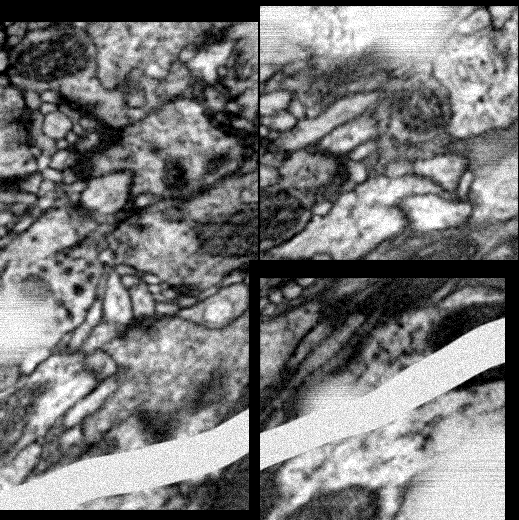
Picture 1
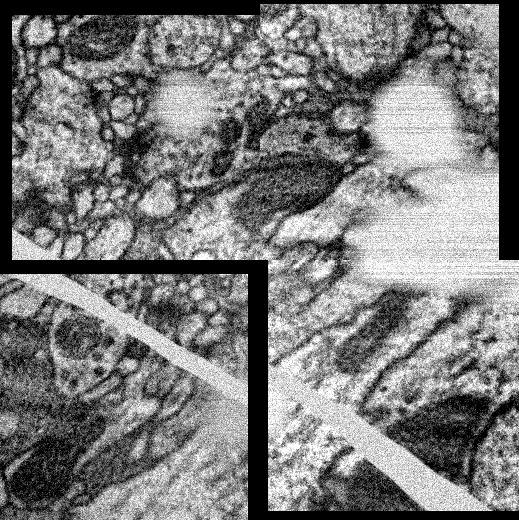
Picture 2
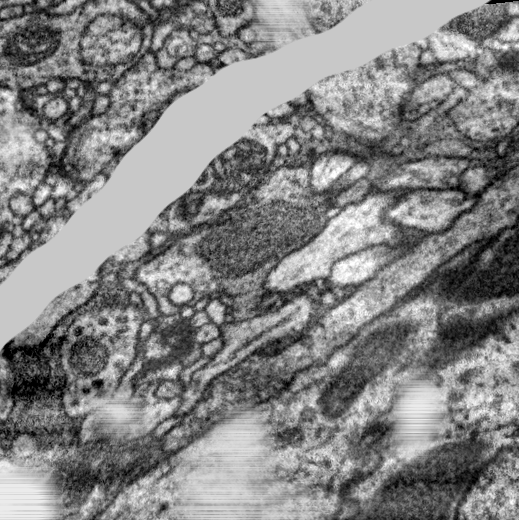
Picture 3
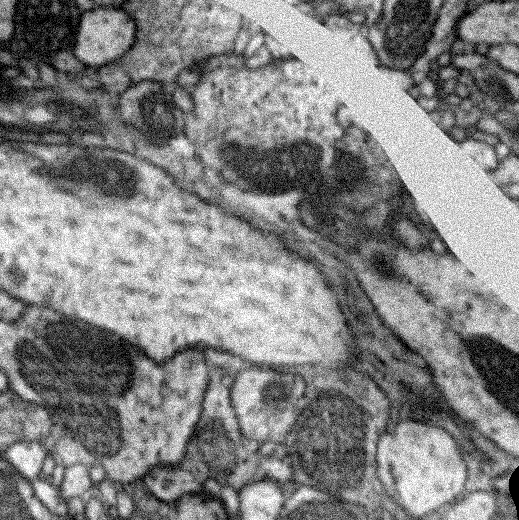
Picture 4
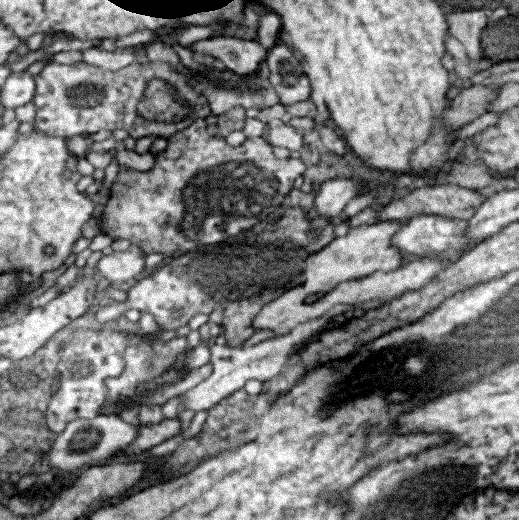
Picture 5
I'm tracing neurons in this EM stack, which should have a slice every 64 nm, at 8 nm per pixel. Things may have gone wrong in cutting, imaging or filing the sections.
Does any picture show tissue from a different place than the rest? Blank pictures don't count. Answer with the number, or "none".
4

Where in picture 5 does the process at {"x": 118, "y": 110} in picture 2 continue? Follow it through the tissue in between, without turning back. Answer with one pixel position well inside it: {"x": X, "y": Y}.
{"x": 100, "y": 159}

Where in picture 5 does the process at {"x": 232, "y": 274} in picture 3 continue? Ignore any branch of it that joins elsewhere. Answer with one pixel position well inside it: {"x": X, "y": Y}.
{"x": 240, "y": 277}

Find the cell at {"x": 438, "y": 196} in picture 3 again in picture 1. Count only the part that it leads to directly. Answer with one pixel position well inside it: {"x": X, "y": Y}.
{"x": 427, "y": 214}

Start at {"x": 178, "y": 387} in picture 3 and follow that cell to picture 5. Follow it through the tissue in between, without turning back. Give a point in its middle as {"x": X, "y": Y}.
{"x": 149, "y": 414}

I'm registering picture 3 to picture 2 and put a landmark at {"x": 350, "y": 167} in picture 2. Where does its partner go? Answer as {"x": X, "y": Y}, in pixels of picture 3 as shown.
{"x": 340, "y": 208}

